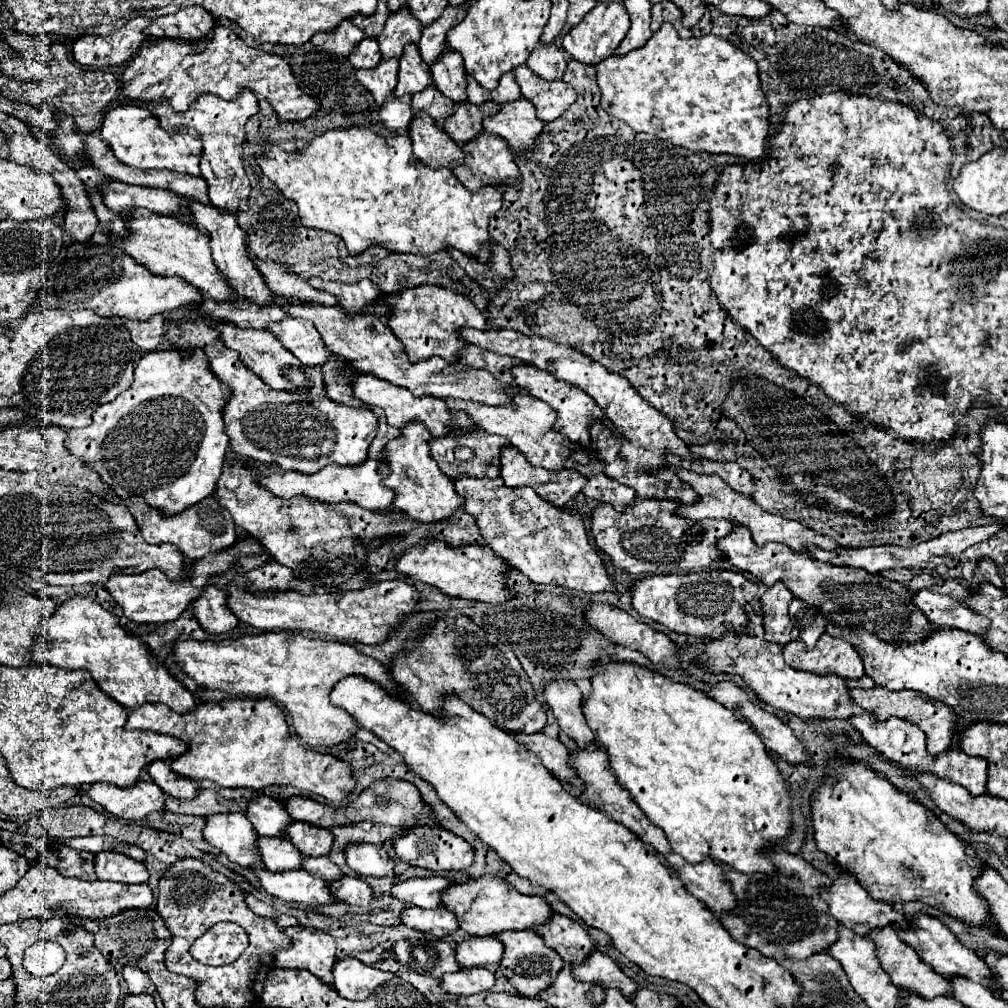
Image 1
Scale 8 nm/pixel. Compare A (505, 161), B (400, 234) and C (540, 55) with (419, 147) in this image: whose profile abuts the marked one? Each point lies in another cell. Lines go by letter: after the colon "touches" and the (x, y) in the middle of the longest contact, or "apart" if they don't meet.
A: touches (462, 160)
B: touches (420, 159)
C: apart

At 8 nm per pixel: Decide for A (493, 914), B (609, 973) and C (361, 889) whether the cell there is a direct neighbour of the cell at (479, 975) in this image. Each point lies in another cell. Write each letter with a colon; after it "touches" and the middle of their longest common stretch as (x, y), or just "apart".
A: apart
B: apart
C: apart

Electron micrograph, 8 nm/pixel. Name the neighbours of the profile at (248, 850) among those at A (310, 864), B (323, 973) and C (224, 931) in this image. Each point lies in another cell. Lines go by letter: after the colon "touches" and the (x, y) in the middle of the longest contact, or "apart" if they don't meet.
A: apart
B: apart
C: apart

